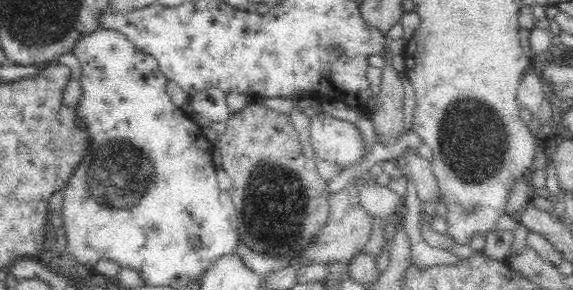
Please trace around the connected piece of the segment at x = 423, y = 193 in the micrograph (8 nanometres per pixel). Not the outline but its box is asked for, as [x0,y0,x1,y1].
[407,149,442,202]

